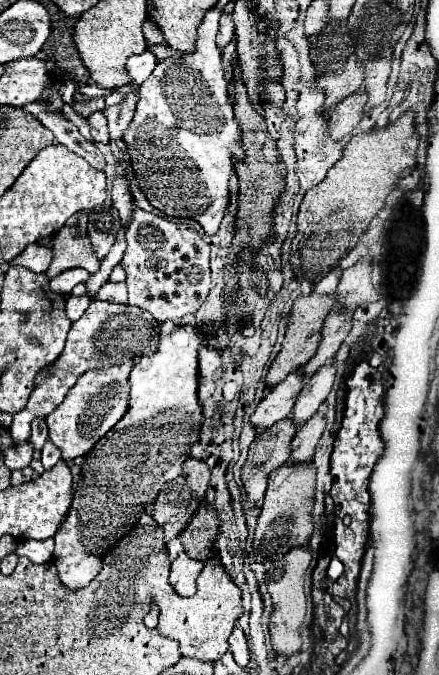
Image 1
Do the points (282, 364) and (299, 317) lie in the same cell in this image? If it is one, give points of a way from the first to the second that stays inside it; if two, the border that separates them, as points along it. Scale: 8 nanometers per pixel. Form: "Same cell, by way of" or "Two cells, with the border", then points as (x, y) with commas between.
Same cell, by way of (296, 343)

